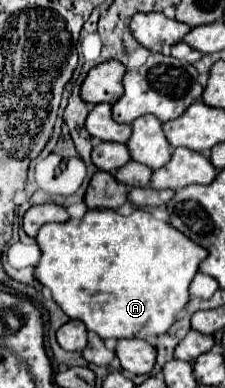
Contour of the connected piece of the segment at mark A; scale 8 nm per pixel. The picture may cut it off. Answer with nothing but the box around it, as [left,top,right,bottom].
[34,208,206,340]

